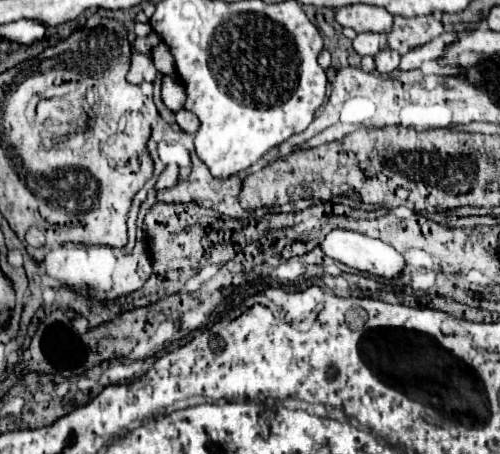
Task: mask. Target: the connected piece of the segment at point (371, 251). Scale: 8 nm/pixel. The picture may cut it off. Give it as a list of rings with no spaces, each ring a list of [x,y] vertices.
[[[332,230],[320,248],[326,256],[378,278],[400,278],[406,268],[404,256],[392,246],[350,230]]]

